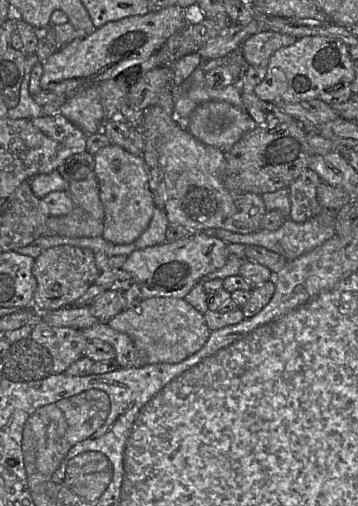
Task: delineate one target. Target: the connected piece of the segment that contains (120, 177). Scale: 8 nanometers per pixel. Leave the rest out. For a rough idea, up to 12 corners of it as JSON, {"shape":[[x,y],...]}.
{"shape":[[94,154],[102,237],[135,241],[156,207],[143,158]]}

